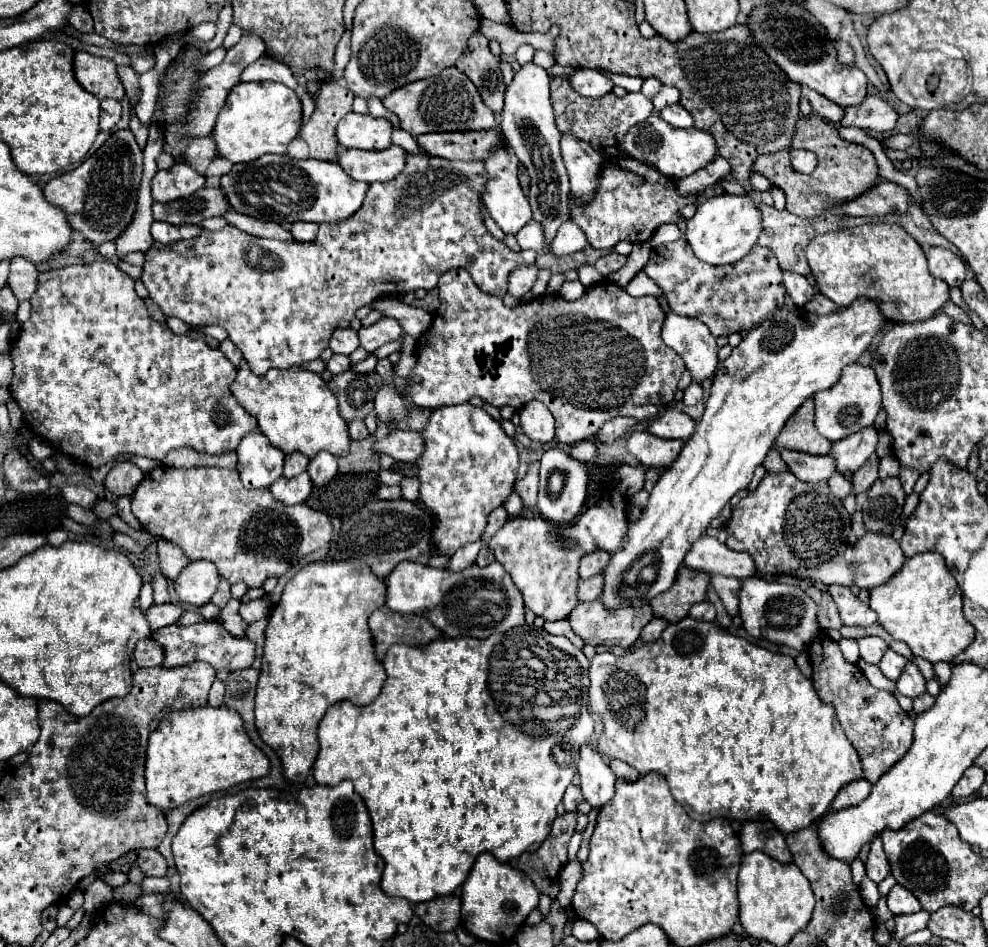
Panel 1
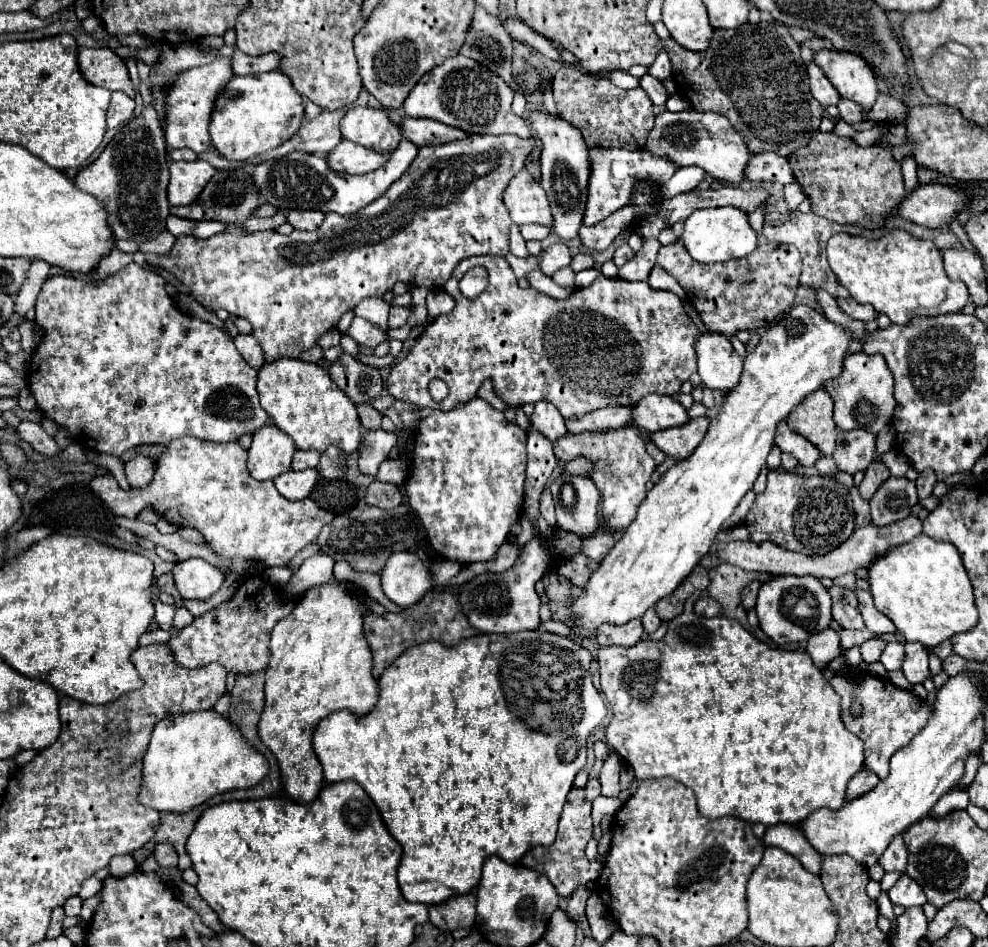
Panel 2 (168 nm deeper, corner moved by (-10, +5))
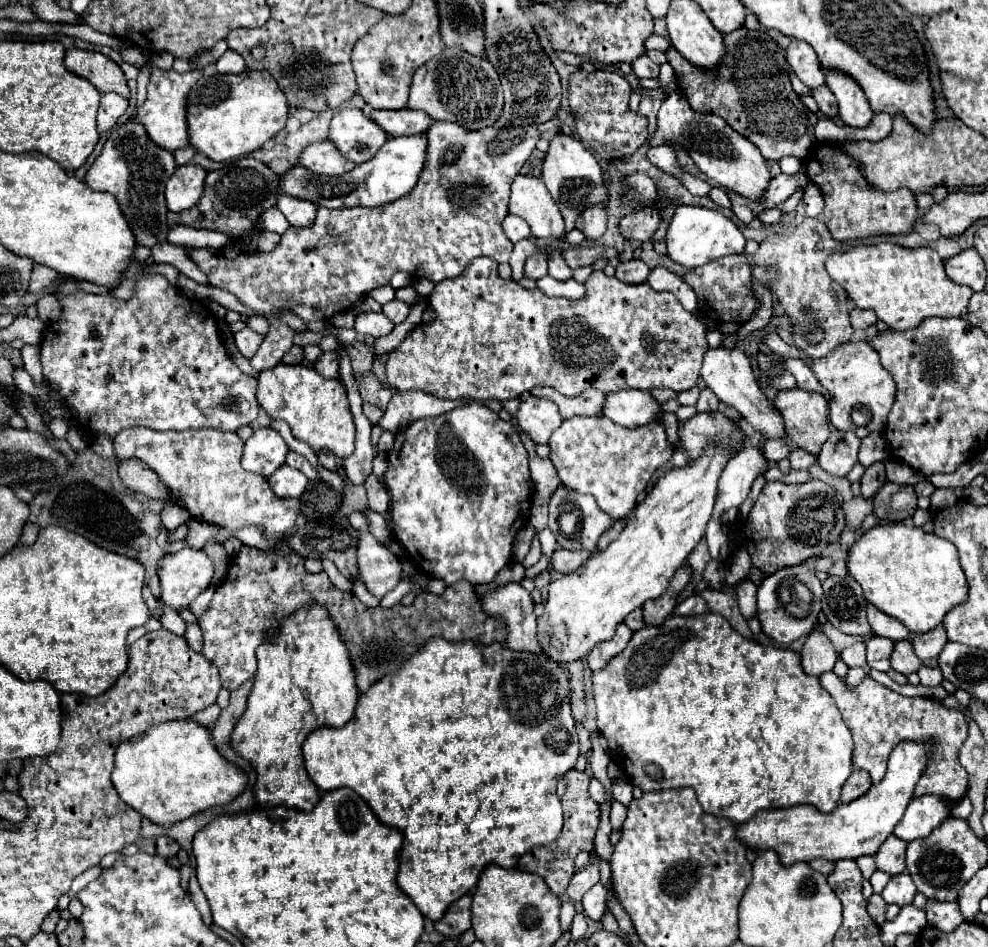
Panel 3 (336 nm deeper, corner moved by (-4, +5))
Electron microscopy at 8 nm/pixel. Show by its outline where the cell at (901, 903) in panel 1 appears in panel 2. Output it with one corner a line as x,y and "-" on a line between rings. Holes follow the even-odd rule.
902,873
902,877
896,881
896,885
888,891
888,897
894,905
902,905
906,909
926,903
926,895
924,895
922,887
914,879
910,879
906,873

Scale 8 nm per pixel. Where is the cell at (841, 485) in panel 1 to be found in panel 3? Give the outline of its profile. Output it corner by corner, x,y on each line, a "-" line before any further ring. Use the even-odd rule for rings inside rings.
794,447
794,449
790,451
788,459
790,459
792,469
796,469
796,471
808,471
812,465
818,463
818,457
814,457
814,455
798,449
798,447

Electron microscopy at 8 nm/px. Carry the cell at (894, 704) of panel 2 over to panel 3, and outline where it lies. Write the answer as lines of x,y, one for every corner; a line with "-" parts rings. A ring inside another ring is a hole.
834,671
820,675
822,687
836,701
844,723
848,725
854,739
854,755
852,765
856,769
864,769
870,773
872,783
878,783
886,773
886,761
894,745
904,739
916,741
936,741
932,745
932,761
924,771
924,787
916,789
916,797
920,795
938,795
946,801
958,801
968,791
968,773
958,761
958,751
966,741
968,723
958,709
944,707
938,699
932,697
904,697
896,691
886,689
876,683
872,677
866,677
856,689
848,691

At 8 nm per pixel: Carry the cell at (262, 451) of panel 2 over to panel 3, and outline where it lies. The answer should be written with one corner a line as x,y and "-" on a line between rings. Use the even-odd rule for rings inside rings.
262,427
256,429
252,437
244,443
242,467
262,477
270,477
278,467
284,465
286,453
288,447
280,433
272,427

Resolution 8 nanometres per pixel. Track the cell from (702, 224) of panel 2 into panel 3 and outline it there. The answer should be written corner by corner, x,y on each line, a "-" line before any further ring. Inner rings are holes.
678,205
666,233
666,243
668,243
668,257
686,269
692,269
712,259
744,253
746,239
742,231
734,225
734,221
724,217
720,211
706,207

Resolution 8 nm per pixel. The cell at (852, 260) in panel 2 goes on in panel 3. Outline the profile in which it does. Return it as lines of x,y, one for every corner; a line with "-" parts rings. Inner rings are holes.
894,243
858,245
846,251
832,251
826,259
828,275
846,289
860,309
872,309
894,331
918,327
926,317
966,315
972,289
952,283
944,273
944,263
932,247
900,247

